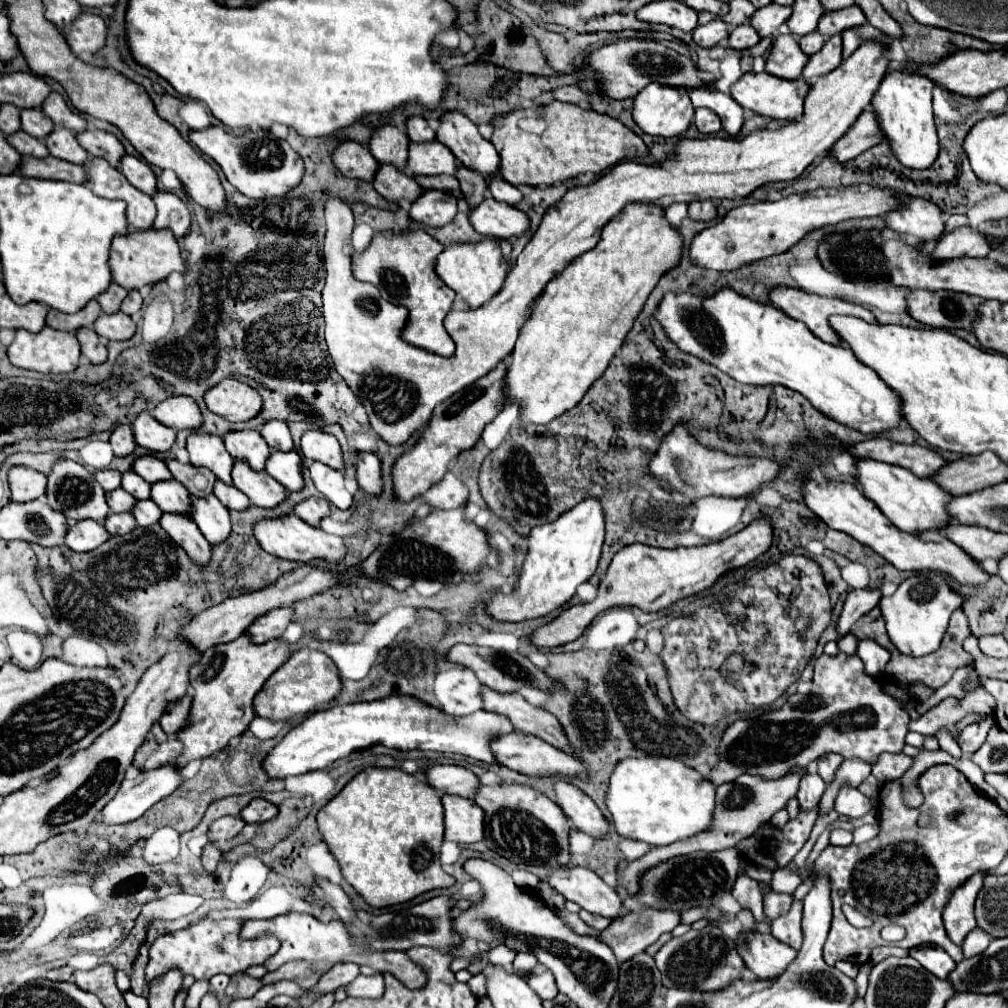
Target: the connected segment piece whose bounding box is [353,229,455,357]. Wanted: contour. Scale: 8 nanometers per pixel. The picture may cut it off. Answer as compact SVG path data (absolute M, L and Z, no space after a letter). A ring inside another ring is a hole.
M407 229L391 235L377 233L365 251L353 253L353 275L359 281L373 283L383 299L409 309L409 321L403 329L403 339L407 343L451 357L455 347L443 327L443 319L451 309L455 293L435 275L435 259L441 251L443 245L423 229Z

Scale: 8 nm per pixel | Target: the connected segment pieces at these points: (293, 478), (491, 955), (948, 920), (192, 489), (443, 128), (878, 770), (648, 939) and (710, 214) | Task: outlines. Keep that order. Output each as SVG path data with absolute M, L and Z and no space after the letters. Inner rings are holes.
M273 451L271 459L267 459L267 473L277 479L289 491L303 489L303 473L301 473L301 457L297 451Z
M499 945L499 947L491 949L491 951L487 951L487 959L493 965L499 965L499 967L511 967L515 955L517 955L517 951L515 949L511 951L511 947L507 947L507 945Z
M979 873L979 875L973 875L971 879L967 879L967 883L963 883L963 887L959 887L959 891L955 891L955 895L951 895L951 899L943 911L945 931L955 945L961 945L963 939L967 937L967 933L977 927L975 915L973 915L973 903L979 893L979 887L983 885L983 877L985 877L985 873Z
M175 459L165 461L169 471L173 473L173 477L183 483L189 493L193 497L207 497L213 493L213 485L215 485L215 475L211 475L211 471L207 471L205 467L193 467L193 465L183 465Z
M447 111L447 113L443 113L439 117L439 121L441 121L441 125L437 129L437 141L443 143L443 145L447 145L463 167L467 167L467 169L471 169L471 171L475 171L475 173L479 173L483 177L499 173L499 161L501 159L499 159L497 149L493 147L491 141L487 141L487 139L481 137L477 125L471 119L467 119L459 111Z
M881 753L873 763L873 775L881 783L897 781L907 771L907 767L911 767L911 761L913 759L903 753Z
M627 898L624 900L625 906L630 910L627 915L615 919L611 923L611 927L607 927L607 931L601 933L601 941L607 943L613 953L617 955L619 961L627 961L637 953L643 953L649 945L653 945L659 935L673 931L679 923L681 923L681 911L679 909L655 909L655 907L647 907L647 905L640 905L637 898Z
M695 201L689 205L689 217L695 221L711 221L717 217L717 205L713 201Z

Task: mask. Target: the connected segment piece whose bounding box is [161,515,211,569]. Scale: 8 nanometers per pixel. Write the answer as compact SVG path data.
M163 515L161 527L167 531L167 535L179 543L179 547L185 549L193 565L205 569L211 561L211 545L199 531L193 519L183 519L183 515Z

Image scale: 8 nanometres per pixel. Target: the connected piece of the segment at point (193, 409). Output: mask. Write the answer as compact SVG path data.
M171 397L153 409L153 417L171 429L195 431L203 425L201 411L193 399Z

